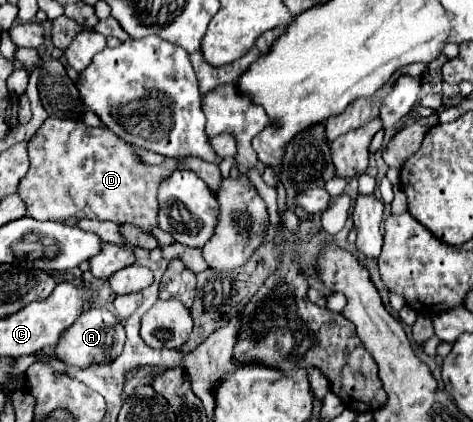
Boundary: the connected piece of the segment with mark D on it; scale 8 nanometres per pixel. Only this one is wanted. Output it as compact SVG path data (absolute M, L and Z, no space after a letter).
M49 117L41 125L41 129L29 139L29 159L31 167L21 179L17 191L27 205L29 217L39 221L63 221L75 215L77 219L101 219L119 225L133 223L147 233L151 233L151 229L157 225L157 187L165 177L171 175L171 169L161 165L145 165L129 149L129 145L121 141L115 133L109 133L109 129L93 129L81 121Z

